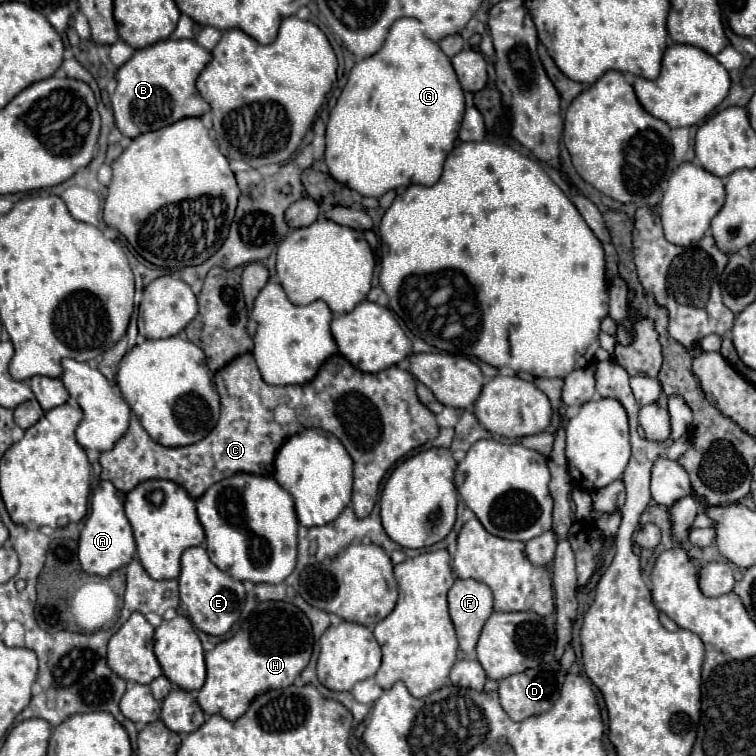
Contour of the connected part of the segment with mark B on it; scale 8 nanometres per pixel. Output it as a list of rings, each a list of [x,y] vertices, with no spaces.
[[[165,39],[137,49],[117,71],[117,89],[111,95],[115,125],[125,137],[167,127],[183,117],[201,117],[209,111],[207,101],[195,89],[195,79],[211,61],[211,53],[193,39]]]

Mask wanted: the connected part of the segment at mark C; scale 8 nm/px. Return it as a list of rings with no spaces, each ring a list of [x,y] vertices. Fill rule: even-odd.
[[[243,353],[215,373],[215,387],[221,397],[221,417],[207,437],[195,445],[163,447],[157,441],[151,441],[139,419],[131,415],[127,433],[113,445],[113,449],[101,453],[101,479],[111,481],[123,493],[129,493],[145,479],[169,479],[197,499],[213,483],[231,477],[233,473],[271,477],[273,457],[279,445],[301,427],[321,427],[345,445],[355,463],[353,511],[363,519],[377,501],[379,483],[387,469],[411,449],[421,447],[439,433],[435,415],[419,401],[415,379],[409,371],[393,365],[379,373],[363,373],[339,353],[329,357],[319,373],[305,385],[267,385],[253,355]],[[277,405],[295,409],[295,423],[279,425],[273,417]]]

